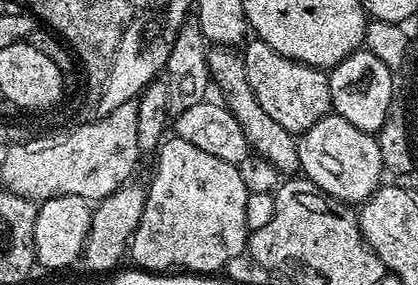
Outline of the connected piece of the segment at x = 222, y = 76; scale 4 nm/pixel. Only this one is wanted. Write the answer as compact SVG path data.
M212 44L207 49L207 65L211 71L214 87L219 87L222 103L237 118L241 130L245 130L245 138L250 151L256 156L273 162L273 166L281 174L299 172L299 155L297 154L296 137L289 130L277 126L265 110L261 110L261 102L253 94L253 86L249 86L249 78L245 75L245 62L242 55L234 47L225 44Z

